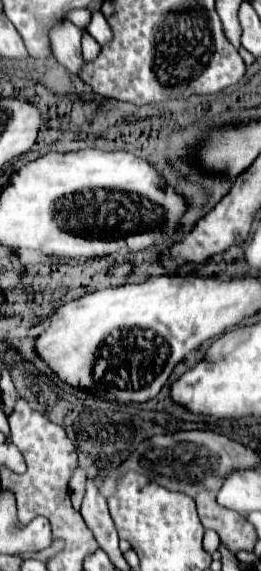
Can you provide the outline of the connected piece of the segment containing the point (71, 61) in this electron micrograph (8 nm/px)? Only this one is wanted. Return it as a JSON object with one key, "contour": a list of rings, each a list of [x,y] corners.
{"contour":[[[68,19],[58,21],[50,33],[50,49],[54,53],[54,57],[70,71],[76,73],[82,69],[82,51],[80,51],[80,29],[70,23]]]}

